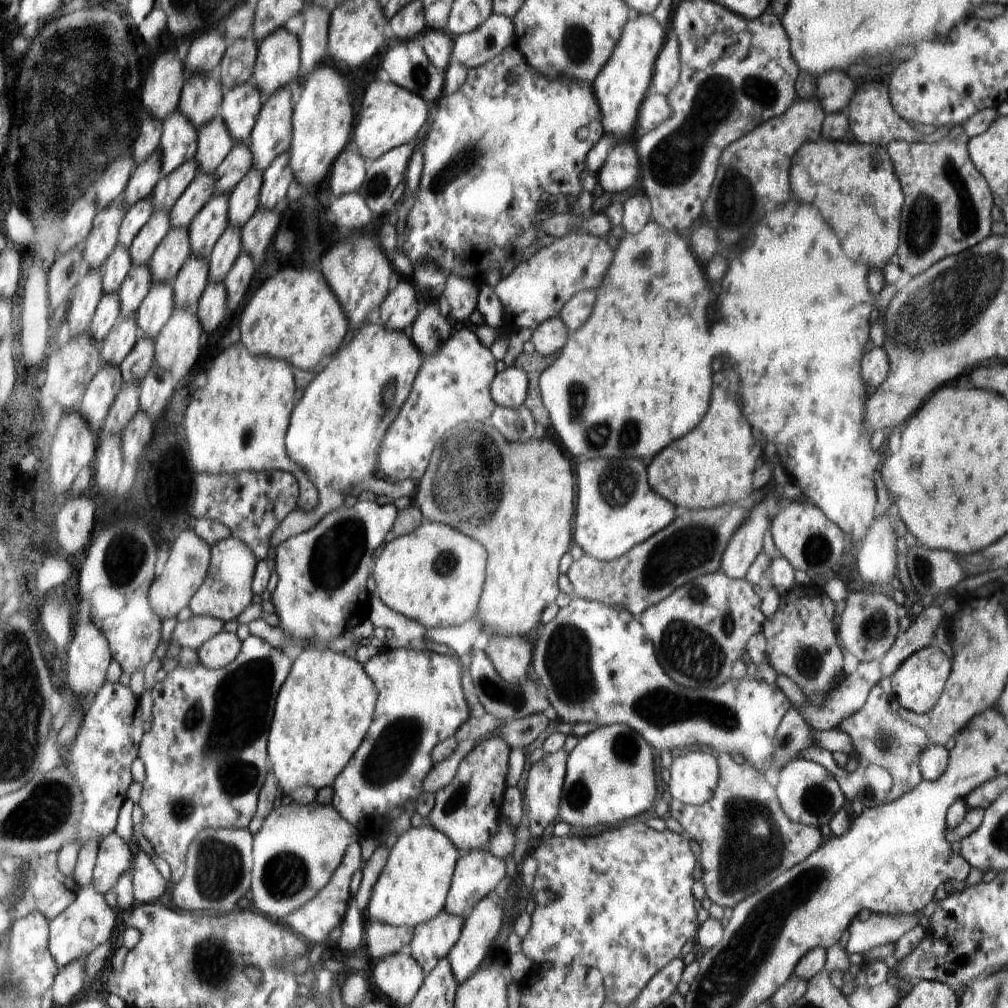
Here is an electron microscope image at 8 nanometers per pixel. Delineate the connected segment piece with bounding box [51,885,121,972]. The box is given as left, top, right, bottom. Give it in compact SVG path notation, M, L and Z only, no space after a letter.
M94 885L81 888L78 900L64 914L60 914L51 922L51 950L60 971L64 972L64 968L68 968L72 962L80 958L88 958L102 944L108 944L116 932L120 913L120 909L112 908L108 898L102 892L98 892Z

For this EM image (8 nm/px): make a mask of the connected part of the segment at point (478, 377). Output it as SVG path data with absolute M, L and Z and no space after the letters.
M461 325L440 350L424 358L410 396L386 432L382 450L378 450L380 477L396 483L406 478L421 480L444 432L464 422L487 422L495 409L490 396L490 382L497 376L494 357L466 325Z

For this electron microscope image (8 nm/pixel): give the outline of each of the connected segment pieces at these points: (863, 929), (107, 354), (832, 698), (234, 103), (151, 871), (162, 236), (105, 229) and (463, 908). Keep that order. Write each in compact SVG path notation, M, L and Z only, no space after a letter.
M872 913L868 920L854 918L849 926L848 936L850 936L850 938L845 945L845 948L849 955L854 954L855 952L862 955L868 954L868 952L874 950L874 948L893 944L900 938L900 936L902 936L902 934L906 934L908 930L914 928L914 926L918 924L918 916L908 916L908 914L906 914L906 916L888 916L887 914Z
M120 316L116 328L108 334L108 338L101 344L103 366L114 364L122 366L124 360L134 352L140 339L137 316Z
M881 659L872 660L870 662L860 662L858 668L855 672L851 673L850 676L846 676L822 702L820 708L816 708L814 704L804 703L800 708L796 708L804 719L810 722L810 727L813 730L832 730L838 729L838 724L844 720L848 719L848 716L856 714L860 708L865 704L869 698L870 691L874 686L878 685L880 682L880 664L882 664Z
M252 78L246 84L226 91L220 114L226 120L226 126L234 136L236 145L250 146L252 129L263 101L262 91L253 83Z
M144 851L138 852L131 873L134 878L135 897L141 904L160 900L172 888L172 883L166 881L156 862Z
M155 210L148 226L138 234L136 242L132 244L131 253L133 266L148 266L154 260L156 250L170 234L173 216L166 210Z
M125 194L112 206L108 206L108 210L104 208L98 213L94 230L84 245L86 269L103 270L110 255L118 248L122 223L126 216L124 204L126 204Z
M488 849L469 850L462 853L458 857L443 910L446 910L448 914L466 918L468 914L473 912L474 906L478 902L482 902L488 896L488 892L492 892L496 888L496 884L504 878L504 874L506 874L504 860L496 858Z

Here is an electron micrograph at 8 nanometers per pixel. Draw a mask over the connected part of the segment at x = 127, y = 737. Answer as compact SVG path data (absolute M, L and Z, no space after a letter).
M108 681L97 692L67 755L71 771L80 782L86 800L82 822L78 828L80 846L88 842L102 844L110 834L114 834L120 812L128 802L128 790L134 784L132 764L141 756L141 746L147 733L144 732L144 724L146 720L141 698L134 694L131 686Z

